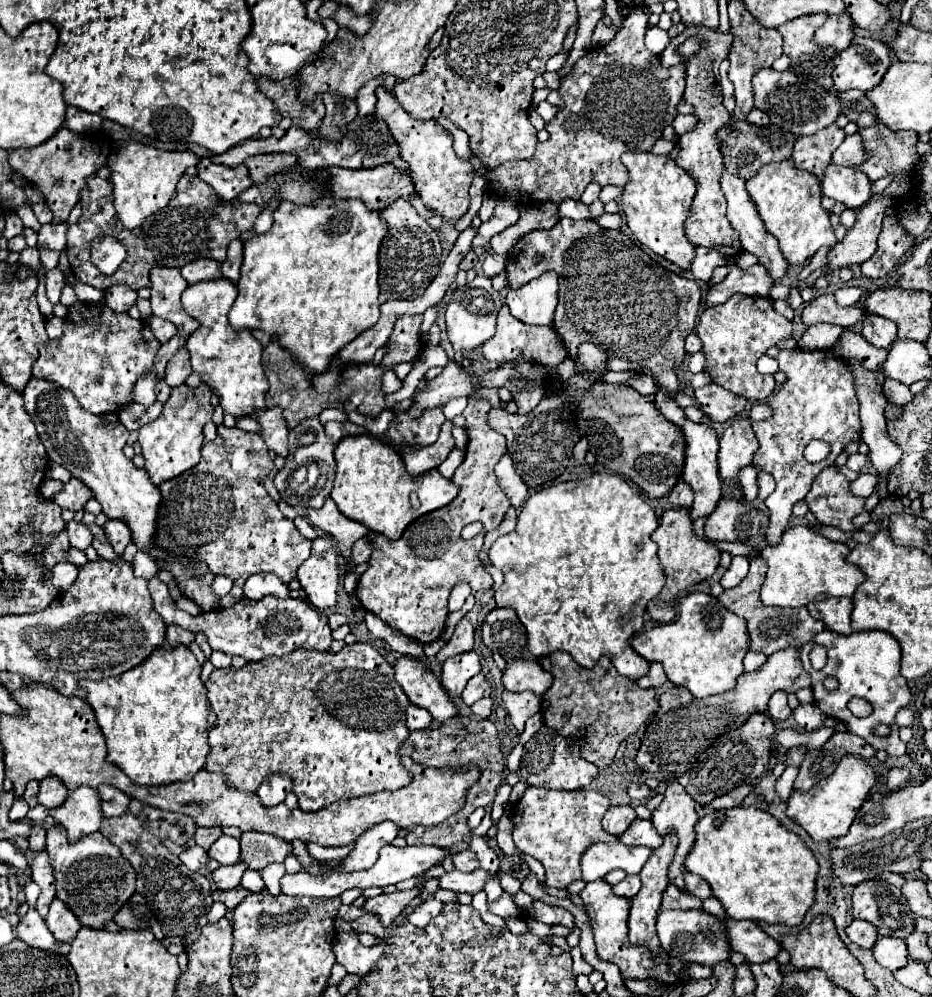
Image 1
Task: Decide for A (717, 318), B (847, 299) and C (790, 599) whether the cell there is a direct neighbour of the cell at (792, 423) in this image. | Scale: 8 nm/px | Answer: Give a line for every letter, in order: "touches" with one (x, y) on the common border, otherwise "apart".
A: touches (772, 392)
B: apart
C: touches (780, 539)

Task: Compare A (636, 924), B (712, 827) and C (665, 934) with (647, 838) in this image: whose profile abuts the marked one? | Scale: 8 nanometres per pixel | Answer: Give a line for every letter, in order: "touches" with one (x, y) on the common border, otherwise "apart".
A: touches (660, 845)
B: apart
C: apart

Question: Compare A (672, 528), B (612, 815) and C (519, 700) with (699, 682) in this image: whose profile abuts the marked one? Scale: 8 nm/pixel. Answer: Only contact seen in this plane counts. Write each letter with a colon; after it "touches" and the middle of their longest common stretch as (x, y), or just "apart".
A: touches (676, 608)
B: apart
C: apart

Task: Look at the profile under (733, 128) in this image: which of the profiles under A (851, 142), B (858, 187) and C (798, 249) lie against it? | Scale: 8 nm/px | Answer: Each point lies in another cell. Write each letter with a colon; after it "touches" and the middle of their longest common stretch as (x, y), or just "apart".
A: apart
B: apart
C: touches (765, 165)

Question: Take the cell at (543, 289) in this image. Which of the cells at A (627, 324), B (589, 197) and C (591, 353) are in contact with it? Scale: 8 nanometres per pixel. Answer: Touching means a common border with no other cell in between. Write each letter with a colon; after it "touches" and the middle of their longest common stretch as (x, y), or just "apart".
A: touches (557, 297)
B: apart
C: apart

